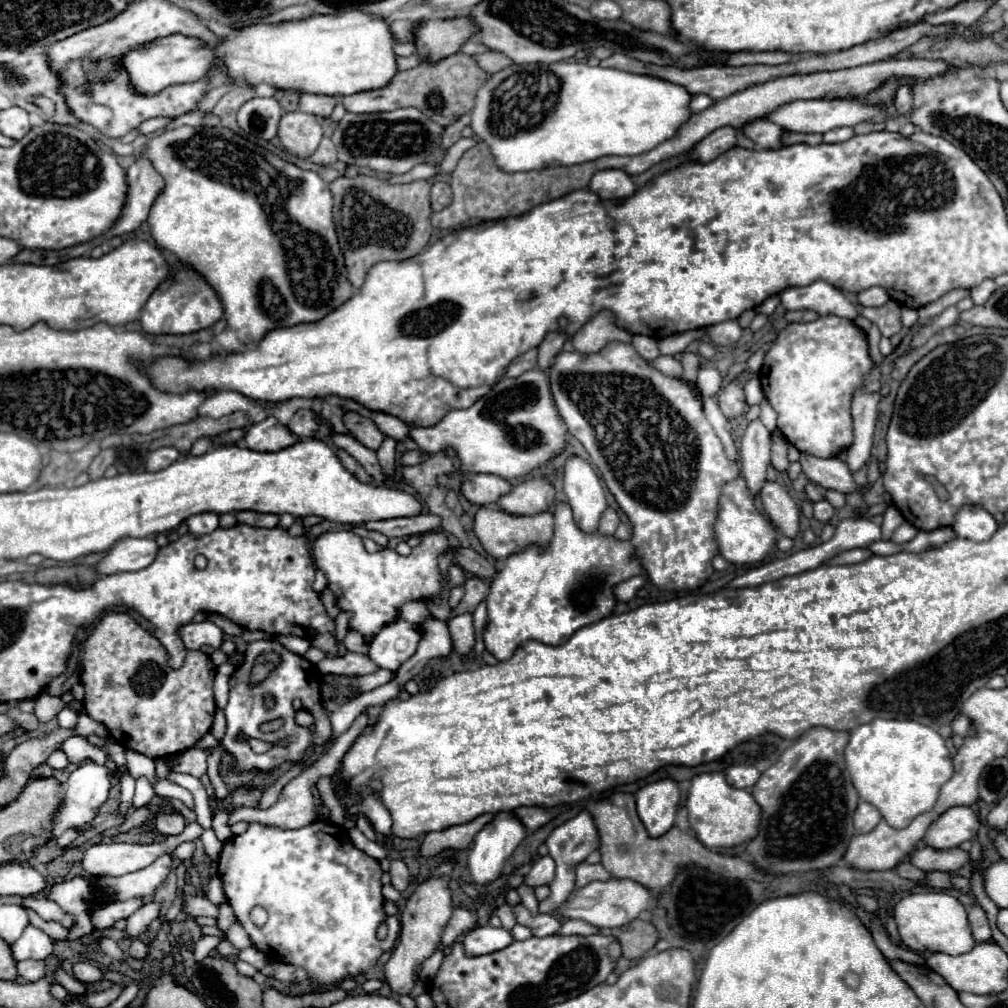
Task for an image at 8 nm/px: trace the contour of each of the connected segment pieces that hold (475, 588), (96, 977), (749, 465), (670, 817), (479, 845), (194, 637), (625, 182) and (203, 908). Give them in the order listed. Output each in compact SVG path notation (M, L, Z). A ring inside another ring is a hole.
M470 578L464 582L464 596L462 600L458 602L456 608L452 608L452 614L450 616L458 616L458 614L464 614L464 612L474 612L476 606L486 598L488 594L488 584L480 578Z
M76 962L72 966L72 970L74 970L76 980L82 982L84 986L94 986L94 984L104 980L104 972L98 966L90 964L90 962Z
M754 420L748 424L744 438L740 442L742 476L752 496L758 496L766 482L766 470L770 464L770 446L772 446L770 436L772 434L766 430L766 426Z
M660 778L642 786L636 792L638 816L644 822L650 836L662 836L674 826L674 816L680 802L678 782L672 778Z
M498 812L474 838L468 868L476 884L488 884L500 876L506 858L526 838L528 830L514 812Z
M204 620L200 624L196 624L196 622L182 624L178 628L178 636L180 636L180 640L184 642L184 646L188 650L200 650L200 652L204 652L208 656L214 650L218 650L222 640L224 640L222 630L210 620Z
M600 170L592 176L590 190L602 196L602 200L618 200L632 196L636 192L636 186L624 170Z
M184 896L186 902L186 912L190 916L212 916L218 918L218 906L212 904L206 896Z

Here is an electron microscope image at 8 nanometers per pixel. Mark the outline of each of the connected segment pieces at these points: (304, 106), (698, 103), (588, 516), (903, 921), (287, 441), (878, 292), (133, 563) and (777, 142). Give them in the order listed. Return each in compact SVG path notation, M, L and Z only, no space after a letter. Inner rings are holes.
M300 94L300 110L306 114L316 116L330 116L334 106L340 102L336 96L314 96L314 94Z
M706 94L693 95L690 108L692 108L692 112L704 112L713 102L714 101Z
M570 456L564 464L564 494L574 512L576 524L586 532L594 532L608 502L602 480L582 456Z
M924 890L902 898L894 908L894 920L902 942L914 952L946 952L962 954L974 948L974 938L970 934L968 918L964 906L944 890Z
M268 416L266 420L252 424L244 436L244 446L256 452L278 452L282 448L292 446L294 442L296 436L274 416Z
M876 286L876 288L868 288L868 290L858 292L856 300L858 300L862 306L878 308L878 306L884 306L884 304L890 300L890 296L888 296L888 292L886 292L884 288L878 288L878 286Z
M126 538L120 540L104 560L96 564L102 574L116 572L136 572L150 566L160 552L160 546L154 538Z
M764 118L746 124L744 136L754 140L758 148L772 148L772 150L776 150L776 148L784 146L784 130L778 124L768 122Z

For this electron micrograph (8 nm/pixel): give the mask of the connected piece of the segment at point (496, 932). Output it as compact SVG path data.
M478 926L464 936L466 954L470 956L482 956L482 954L496 952L496 950L510 946L512 942L514 942L514 936L508 930L492 928L492 926Z

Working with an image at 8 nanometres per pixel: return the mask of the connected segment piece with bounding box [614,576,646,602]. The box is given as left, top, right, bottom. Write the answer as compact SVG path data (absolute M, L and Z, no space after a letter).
M634 576L634 578L618 584L618 588L614 588L614 594L616 594L618 600L628 602L628 600L632 600L636 596L636 592L644 586L644 582L646 582L644 576Z

